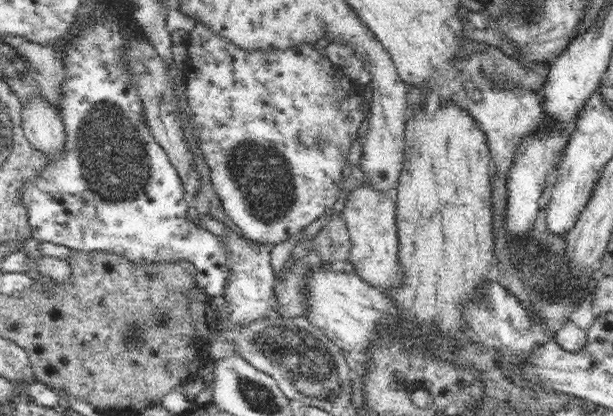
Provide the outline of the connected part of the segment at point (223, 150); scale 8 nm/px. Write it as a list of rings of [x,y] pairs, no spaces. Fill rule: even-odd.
[[[197,22],[195,26],[197,28],[191,32],[191,38],[189,38],[191,62],[187,64],[187,72],[181,72],[181,76],[185,78],[185,84],[187,84],[185,96],[187,96],[191,120],[195,122],[195,128],[199,132],[199,146],[205,156],[205,162],[211,168],[213,190],[215,190],[217,198],[223,202],[225,214],[233,220],[233,224],[243,232],[245,238],[249,238],[251,242],[269,246],[269,248],[277,246],[283,240],[287,240],[289,236],[305,230],[313,220],[317,220],[325,212],[331,214],[331,210],[337,202],[337,196],[339,196],[349,148],[359,138],[357,132],[361,128],[361,122],[365,120],[361,114],[361,104],[365,100],[363,92],[359,90],[359,86],[353,80],[349,80],[341,72],[341,68],[331,64],[325,54],[319,54],[315,50],[315,46],[299,46],[299,48],[289,48],[289,50],[279,50],[279,52],[247,52],[247,50],[239,50],[237,46],[231,46],[231,42],[211,34],[207,30],[207,26],[203,26],[201,22]]]

